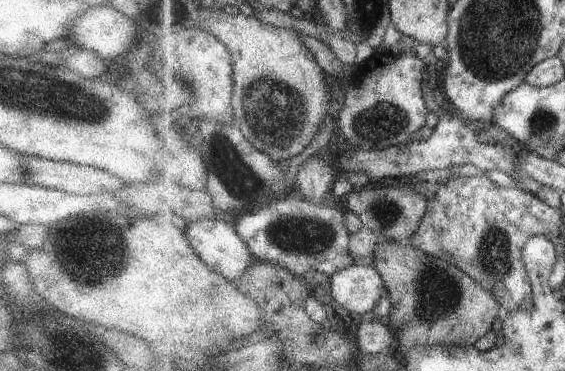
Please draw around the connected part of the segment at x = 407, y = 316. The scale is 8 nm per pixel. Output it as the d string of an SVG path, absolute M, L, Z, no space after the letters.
M389 241L382 245L378 254L377 269L379 269L389 289L389 297L393 307L388 321L397 329L400 338L398 352L402 355L406 355L415 344L476 345L493 331L495 321L499 317L503 317L502 304L491 289L479 283L477 279L473 279L464 270L461 271L457 265L430 257L405 241L403 243Z

